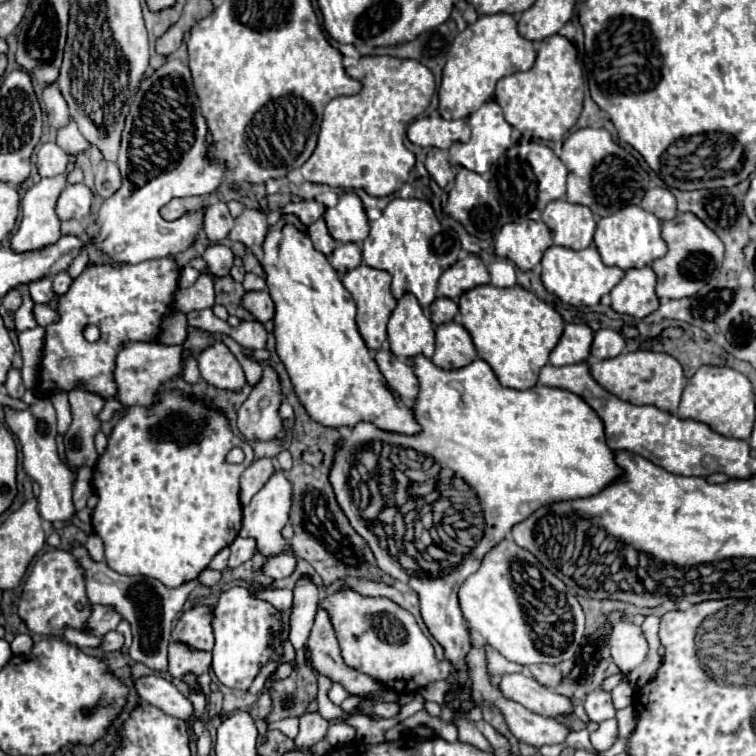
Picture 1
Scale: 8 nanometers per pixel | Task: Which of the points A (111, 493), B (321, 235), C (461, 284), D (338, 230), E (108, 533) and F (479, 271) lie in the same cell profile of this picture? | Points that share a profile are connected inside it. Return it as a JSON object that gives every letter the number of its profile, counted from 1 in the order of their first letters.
{"A":1,"B":2,"C":3,"D":4,"E":1,"F":3}

